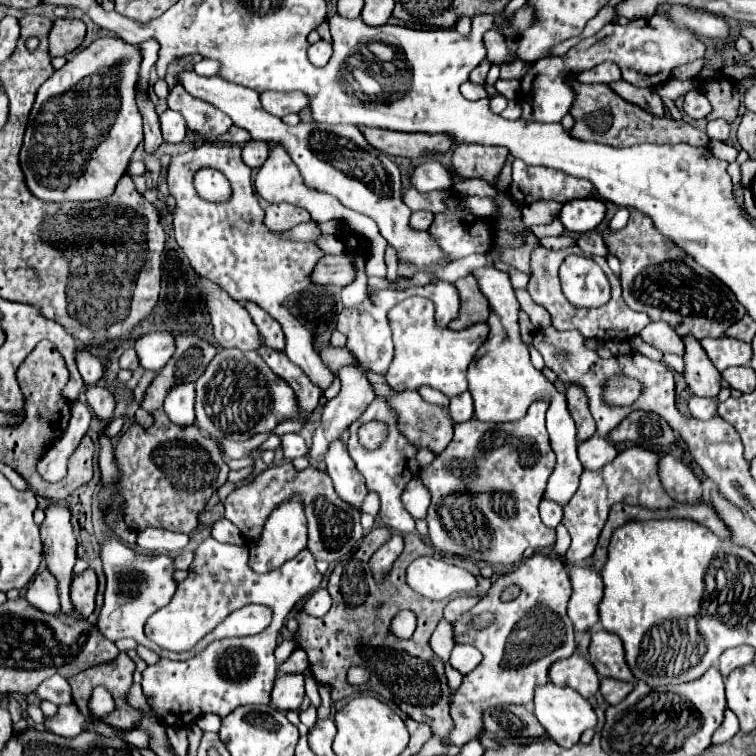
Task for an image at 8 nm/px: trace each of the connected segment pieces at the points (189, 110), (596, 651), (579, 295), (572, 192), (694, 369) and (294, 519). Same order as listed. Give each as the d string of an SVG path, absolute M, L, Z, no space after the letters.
M180 84L170 92L168 106L176 112L180 112L188 124L188 128L200 136L220 136L230 126L232 120L218 108L212 108L212 104L190 96L180 88Z
M606 630L592 632L590 662L600 676L626 680L632 684L636 682L636 678L632 676L632 672L626 664L622 640L620 640L620 636L616 636L612 632L606 632Z
M570 254L560 266L562 291L576 306L594 308L610 298L610 284L602 268L586 256Z
M520 159L512 163L512 184L510 196L528 204L524 198L536 200L556 200L568 202L574 198L588 198L592 192L592 182L564 174L554 168L532 168Z
M684 336L684 362L686 362L686 372L684 378L690 386L690 390L696 396L702 398L712 398L718 400L720 392L720 372L714 368L714 364L708 360L704 348L700 348L700 342L694 336Z
M288 500L276 512L270 514L270 518L264 526L264 532L260 536L260 544L250 544L250 568L260 574L272 572L272 570L280 568L284 562L292 560L304 548L306 548L304 508L302 508L300 500Z

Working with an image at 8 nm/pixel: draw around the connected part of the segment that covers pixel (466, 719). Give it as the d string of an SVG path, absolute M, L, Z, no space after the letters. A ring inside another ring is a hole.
M536 552L526 558L514 572L496 580L486 596L468 612L464 624L454 624L457 644L470 644L482 652L482 662L464 676L450 706L454 728L448 734L448 744L464 746L472 738L484 732L484 710L498 704L530 704L534 700L534 688L548 682L548 670L554 662L574 654L574 628L568 620L566 606L572 594L572 582L568 568L562 560ZM508 586L518 586L520 596L512 602L502 602L500 594ZM482 614L494 614L494 622L488 628L476 630L472 620Z

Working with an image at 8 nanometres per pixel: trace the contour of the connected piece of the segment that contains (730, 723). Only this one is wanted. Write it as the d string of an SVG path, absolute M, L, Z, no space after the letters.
M726 710L726 718L724 718L722 726L720 726L720 728L714 732L714 736L712 736L712 744L728 742L736 732L738 732L738 718L734 716L732 710Z

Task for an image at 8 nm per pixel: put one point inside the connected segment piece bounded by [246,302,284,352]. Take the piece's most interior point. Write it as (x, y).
(273, 336)

